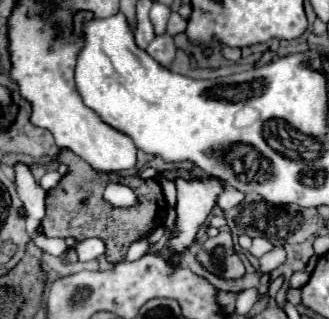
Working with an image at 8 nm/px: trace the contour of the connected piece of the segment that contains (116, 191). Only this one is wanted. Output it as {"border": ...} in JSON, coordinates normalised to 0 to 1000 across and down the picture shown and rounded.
{"border":[[[331,574],[316,599],[313,621],[347,649],[407,649],[419,643],[419,618],[395,586]]]}

